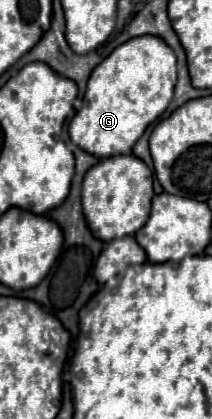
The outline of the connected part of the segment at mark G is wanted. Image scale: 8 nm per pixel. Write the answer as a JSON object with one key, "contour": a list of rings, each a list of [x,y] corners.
{"contour":[[[150,34],[130,38],[92,70],[82,108],[68,126],[70,140],[98,158],[130,154],[144,130],[168,108],[174,86],[176,56],[172,48]]]}

